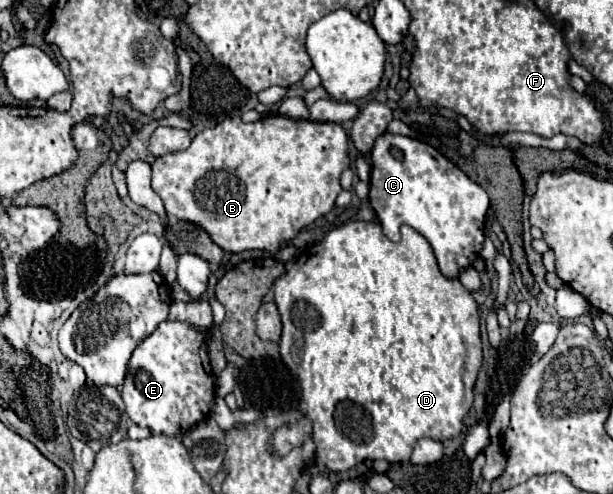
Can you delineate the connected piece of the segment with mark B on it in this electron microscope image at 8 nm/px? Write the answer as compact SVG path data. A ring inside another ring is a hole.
M268 115L260 121L244 123L240 117L234 117L200 131L186 151L158 157L154 161L154 191L162 197L168 215L200 225L224 251L264 249L274 253L280 243L290 241L302 227L334 207L342 191L340 175L352 167L348 147L348 135L338 123L290 119L284 115Z

